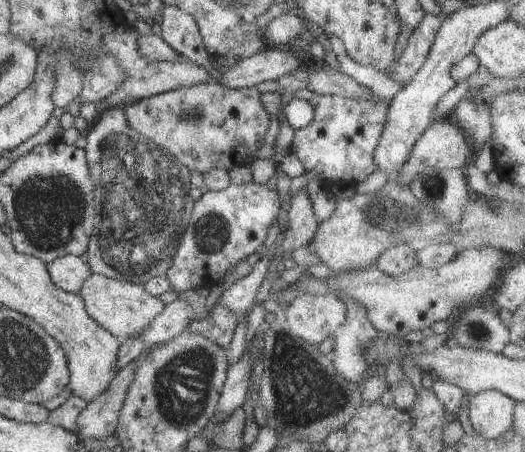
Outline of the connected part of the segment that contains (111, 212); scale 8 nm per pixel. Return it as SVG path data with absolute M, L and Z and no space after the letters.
M121 106L99 111L95 120L88 123L88 128L82 133L87 140L83 151L97 197L93 233L86 251L86 264L91 273L112 280L145 285L152 277L166 275L166 271L171 267L181 236L188 226L195 203L193 197L197 197L201 189L193 189L189 181L190 171L173 154L129 127L124 111L125 107Z

